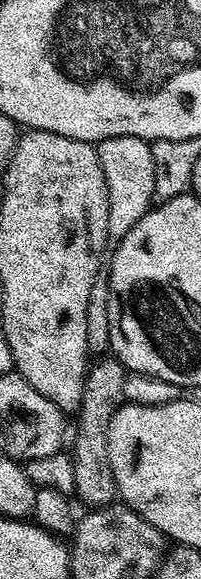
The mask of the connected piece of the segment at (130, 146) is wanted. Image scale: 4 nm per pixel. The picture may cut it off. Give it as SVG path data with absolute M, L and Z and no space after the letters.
M110 137L98 142L101 171L105 171L105 183L109 195L108 238L118 243L153 207L153 155L151 146L141 137Z

